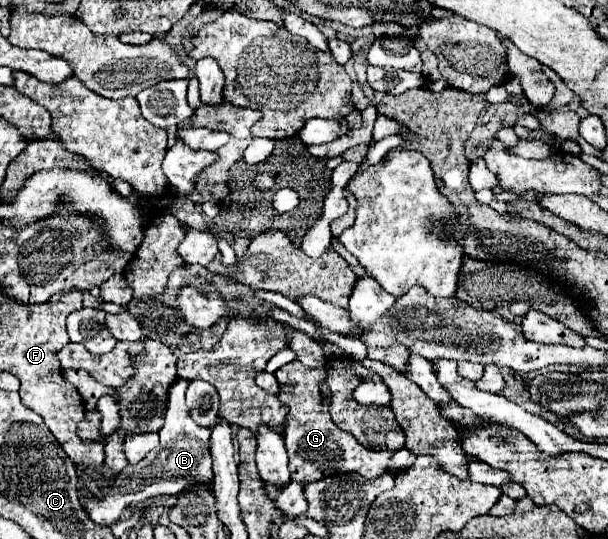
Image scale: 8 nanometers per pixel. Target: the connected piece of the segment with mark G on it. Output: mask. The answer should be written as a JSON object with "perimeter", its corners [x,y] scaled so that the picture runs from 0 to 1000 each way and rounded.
{"perimeter":[[[482,668],[456,690],[459,742],[472,750],[472,787],[465,813],[475,846],[479,887],[488,894],[518,894],[554,876],[587,876],[600,887],[617,887],[640,872],[643,839],[620,839],[594,827],[581,805],[554,794],[541,772],[541,720],[535,712],[535,683],[505,683]]]}

